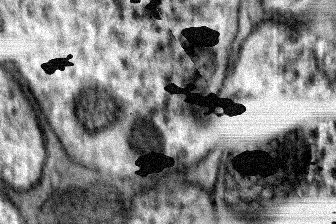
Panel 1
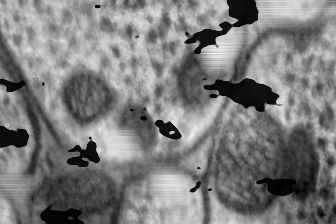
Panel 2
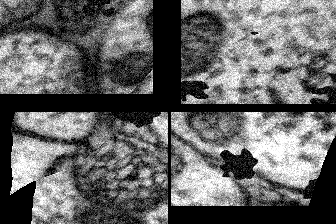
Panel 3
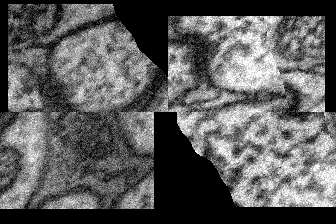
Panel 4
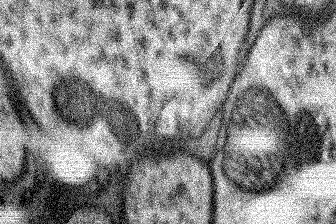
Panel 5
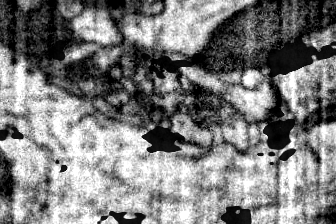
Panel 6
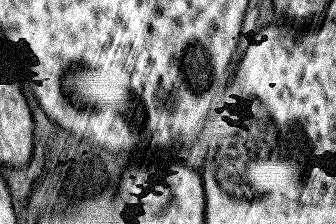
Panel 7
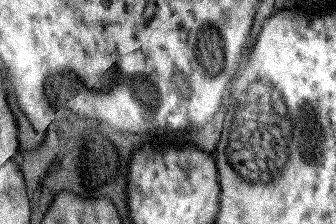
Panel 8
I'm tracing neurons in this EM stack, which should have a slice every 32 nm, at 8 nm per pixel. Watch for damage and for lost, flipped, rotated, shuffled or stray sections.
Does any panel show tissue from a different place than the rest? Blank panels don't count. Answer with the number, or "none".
6

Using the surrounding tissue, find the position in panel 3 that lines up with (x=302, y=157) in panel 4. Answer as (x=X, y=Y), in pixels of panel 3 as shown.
(x=261, y=79)

